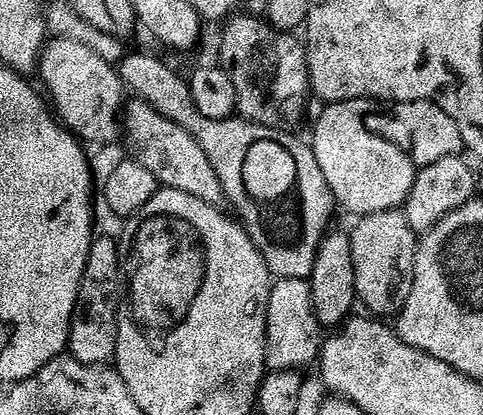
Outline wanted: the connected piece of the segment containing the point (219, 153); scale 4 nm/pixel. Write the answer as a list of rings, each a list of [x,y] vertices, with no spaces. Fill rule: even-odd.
[[[129,50],[118,64],[118,74],[121,83],[135,98],[150,104],[155,111],[162,113],[162,117],[174,121],[174,125],[182,125],[182,129],[186,129],[186,133],[190,133],[198,141],[198,145],[202,145],[202,153],[210,157],[210,165],[214,165],[214,173],[218,173],[218,181],[222,181],[225,200],[229,204],[232,202],[231,210],[235,218],[248,232],[252,244],[260,250],[269,272],[282,279],[307,279],[314,269],[318,245],[329,230],[328,222],[332,219],[332,207],[334,208],[332,190],[330,185],[326,185],[326,177],[322,177],[322,169],[318,169],[318,161],[311,146],[305,140],[303,143],[302,140],[295,139],[287,130],[252,123],[243,117],[202,117],[190,97],[187,78],[183,74],[175,75],[156,55]]]

